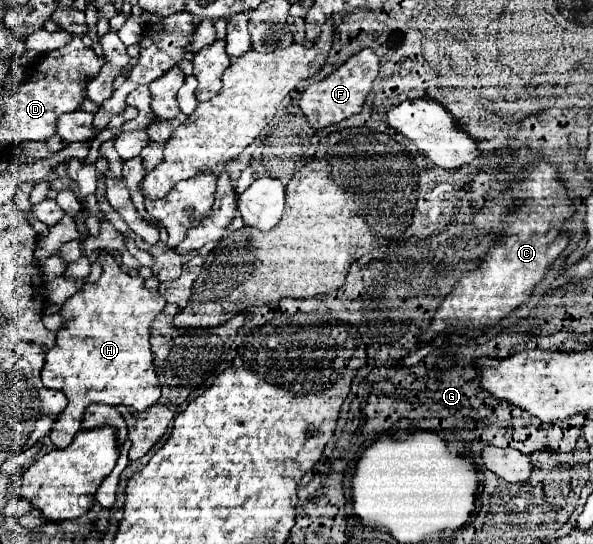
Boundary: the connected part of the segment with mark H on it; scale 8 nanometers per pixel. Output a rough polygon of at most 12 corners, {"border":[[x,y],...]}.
{"border":[[99,252],[101,278],[63,302],[43,386],[87,404],[153,406],[149,328],[167,302]]}

